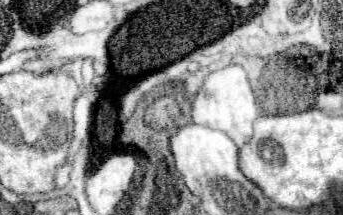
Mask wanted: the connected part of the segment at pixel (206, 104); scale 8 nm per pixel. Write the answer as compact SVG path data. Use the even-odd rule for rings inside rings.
M230 64L230 66L208 72L204 76L200 90L188 100L188 104L190 104L190 116L196 124L222 130L232 140L236 140L238 146L246 144L252 138L252 124L260 116L260 106L250 86L248 74L238 64Z

